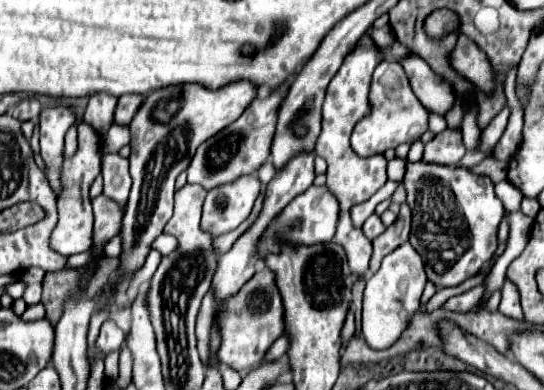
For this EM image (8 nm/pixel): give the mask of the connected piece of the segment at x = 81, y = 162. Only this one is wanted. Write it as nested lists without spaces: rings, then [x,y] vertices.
[[[86,122],[78,124],[78,152],[65,159],[62,165],[62,192],[58,198],[58,224],[50,236],[50,248],[60,256],[74,256],[90,250],[92,236],[92,204],[90,204],[90,184],[100,174],[100,134]]]

